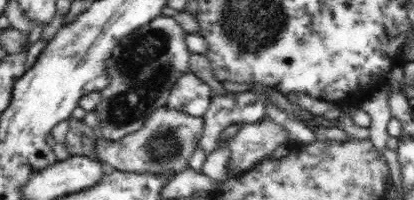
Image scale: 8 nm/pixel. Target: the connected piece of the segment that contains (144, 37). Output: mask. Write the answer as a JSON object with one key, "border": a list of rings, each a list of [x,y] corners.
{"border":[[[160,16],[121,40],[105,64],[111,82],[99,92],[101,101],[95,110],[100,130],[98,138],[119,140],[139,130],[150,114],[167,105],[171,88],[183,73],[190,71],[192,53],[187,48],[185,35],[177,20]]]}

